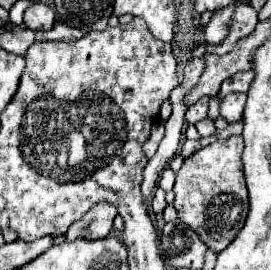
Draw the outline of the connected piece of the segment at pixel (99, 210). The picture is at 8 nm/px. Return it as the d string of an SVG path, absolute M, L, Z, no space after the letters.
M96 204L88 214L84 214L84 218L76 220L68 232L66 232L66 240L78 240L78 238L86 238L86 240L96 240L96 238L104 238L112 232L112 220L116 218L116 208L114 206L106 206L106 204Z

